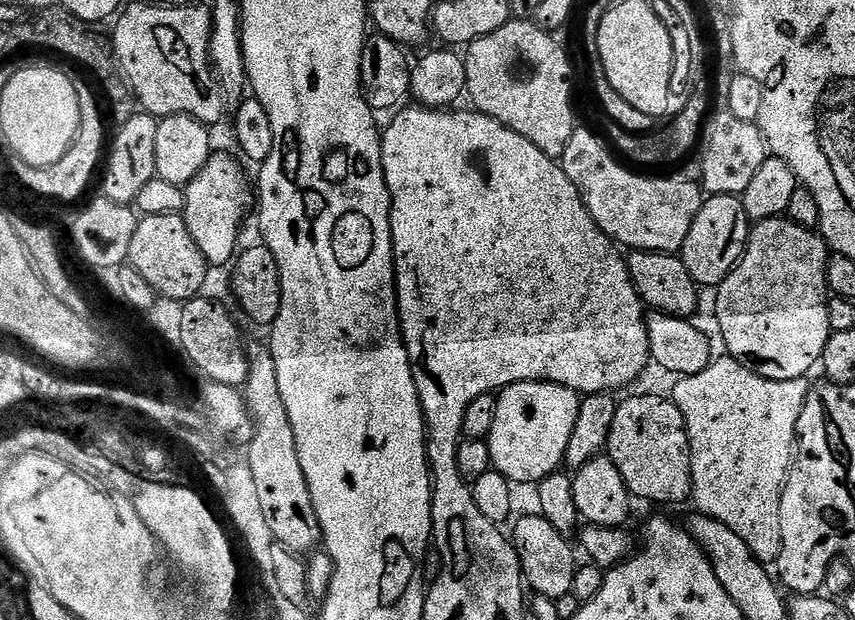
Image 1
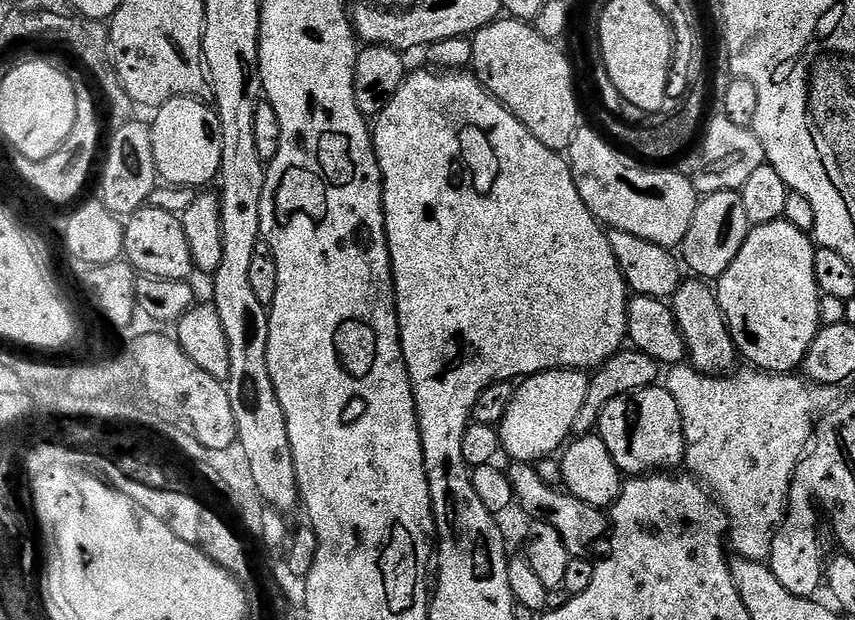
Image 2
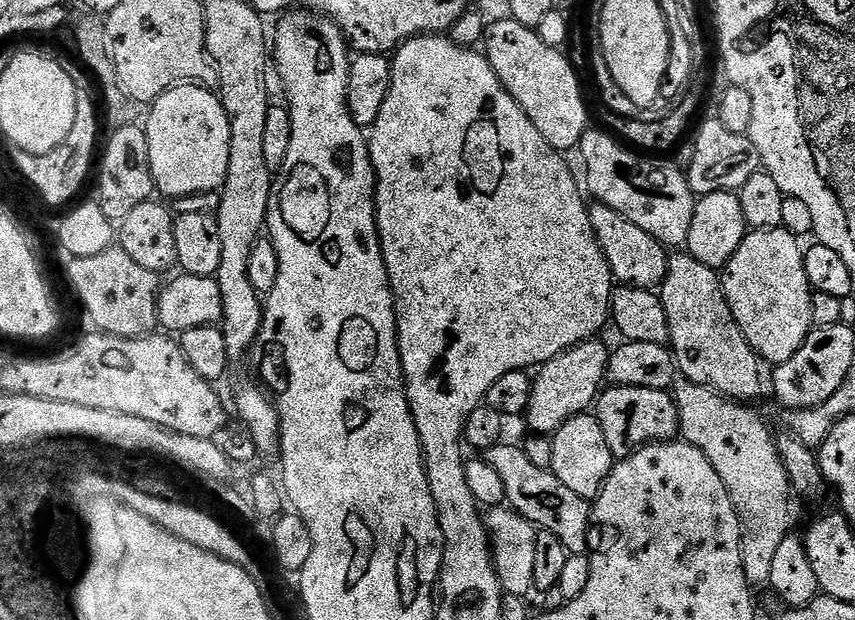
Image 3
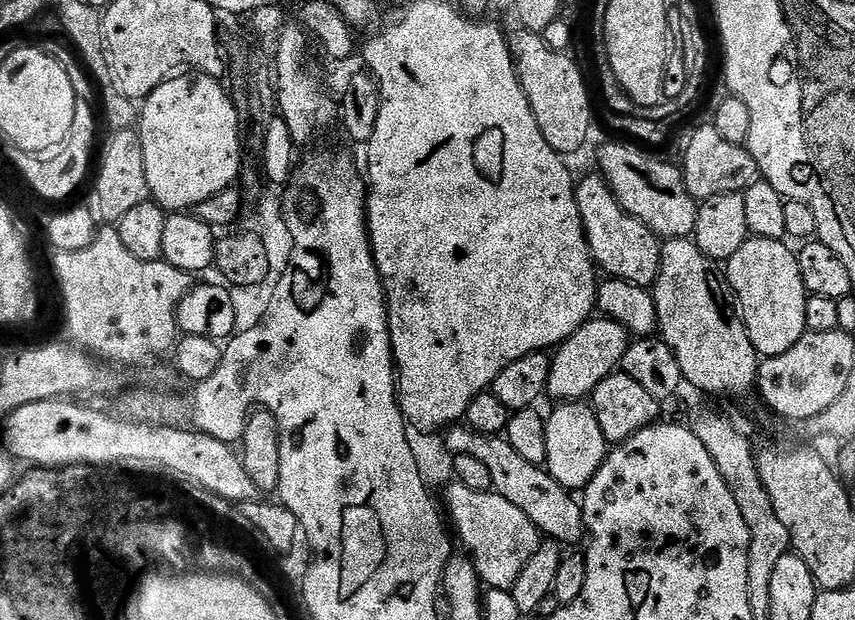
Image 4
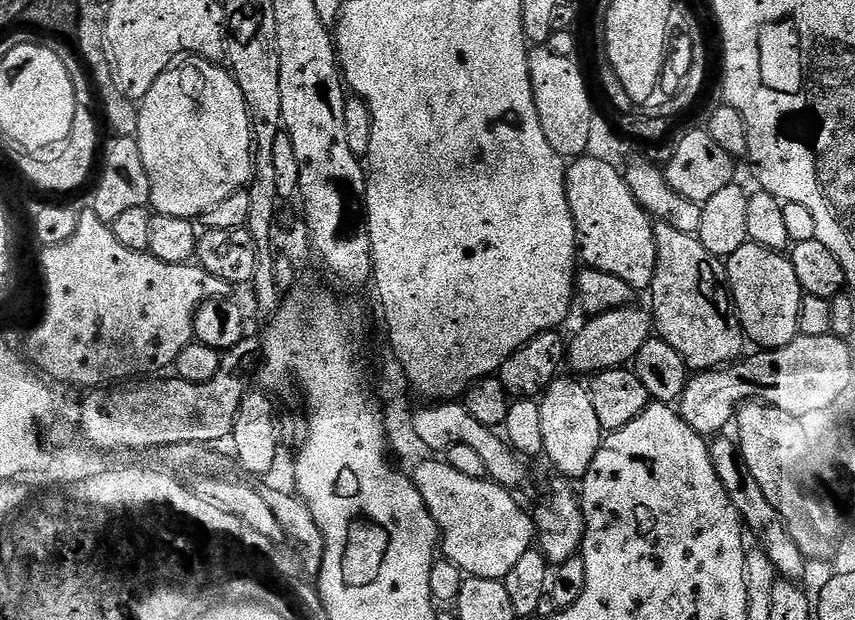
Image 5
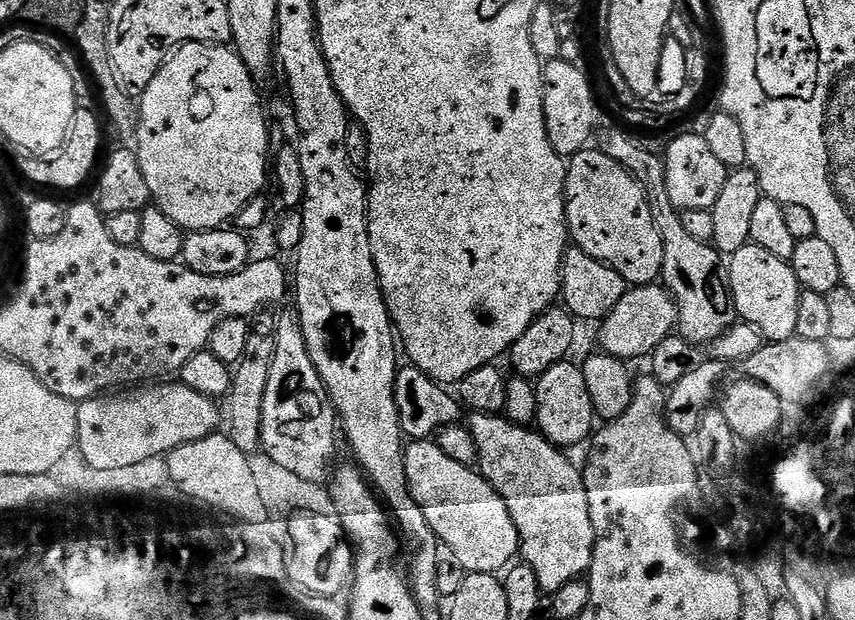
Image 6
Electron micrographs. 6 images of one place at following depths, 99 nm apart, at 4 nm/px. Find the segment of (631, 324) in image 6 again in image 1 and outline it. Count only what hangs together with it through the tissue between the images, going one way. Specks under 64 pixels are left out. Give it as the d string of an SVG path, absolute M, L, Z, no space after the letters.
M518 380L508 385L496 396L494 426L486 437L486 443L492 455L492 468L516 486L520 484L536 486L552 472L561 471L570 434L574 434L574 426L578 422L581 399L581 393L575 388L554 384L551 380Z

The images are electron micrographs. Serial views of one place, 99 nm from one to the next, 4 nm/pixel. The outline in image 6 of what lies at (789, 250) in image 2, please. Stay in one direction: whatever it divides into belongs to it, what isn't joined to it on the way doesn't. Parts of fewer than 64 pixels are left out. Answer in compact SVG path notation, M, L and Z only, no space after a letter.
M749 242L727 261L726 283L730 289L737 317L743 323L751 324L755 327L765 341L782 343L783 340L795 337L796 327L798 326L798 298L802 289L789 261L774 258L774 254L770 254L767 250L762 250L762 246Z

